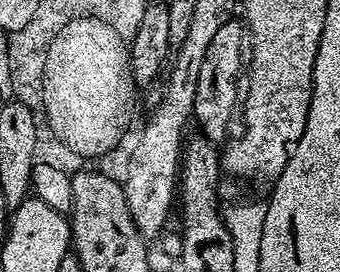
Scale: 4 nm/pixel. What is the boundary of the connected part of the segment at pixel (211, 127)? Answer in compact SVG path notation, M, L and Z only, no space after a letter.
M233 18L218 30L216 37L212 37L212 45L208 45L208 53L204 57L204 66L200 69L200 81L196 85L196 105L192 119L195 124L198 122L197 130L209 137L215 145L221 144L227 138L226 130L230 127L230 118L233 115L235 118L236 108L240 103L238 70L241 67L243 70L244 27L237 18Z

